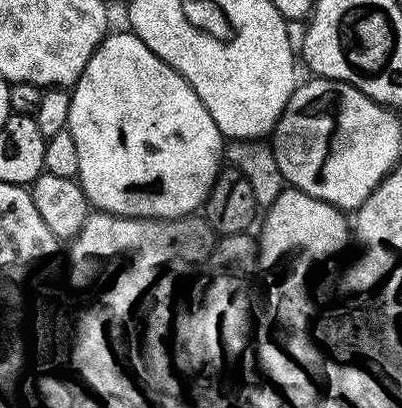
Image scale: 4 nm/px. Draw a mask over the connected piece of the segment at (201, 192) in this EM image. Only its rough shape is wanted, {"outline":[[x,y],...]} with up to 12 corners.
{"outline":[[128,29],[69,100],[98,211],[184,219],[223,169],[195,89]]}

